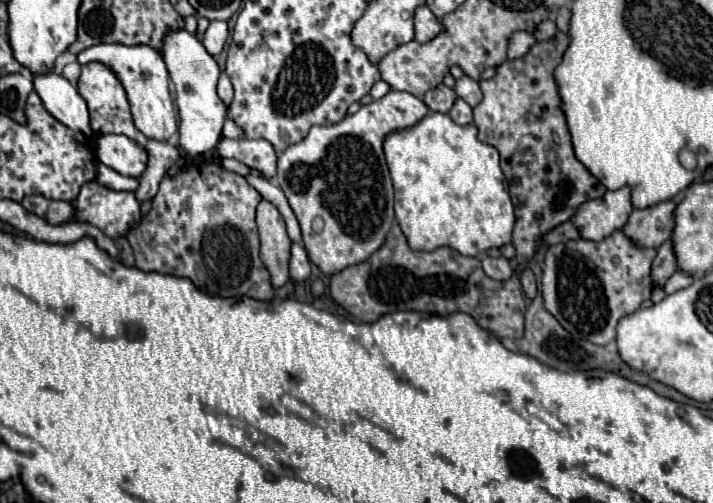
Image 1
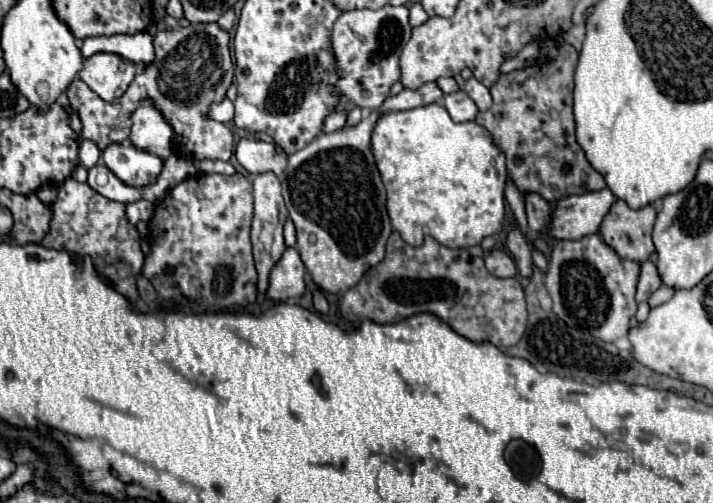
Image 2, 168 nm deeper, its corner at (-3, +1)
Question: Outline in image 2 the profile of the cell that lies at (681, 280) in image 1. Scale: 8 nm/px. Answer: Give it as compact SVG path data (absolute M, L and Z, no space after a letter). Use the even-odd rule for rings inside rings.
M662 286L662 288L658 288L652 296L650 296L650 306L654 308L654 306L658 306L658 304L664 304L664 302L668 302L670 298L672 298L672 294L674 294L674 288L670 288L670 286Z

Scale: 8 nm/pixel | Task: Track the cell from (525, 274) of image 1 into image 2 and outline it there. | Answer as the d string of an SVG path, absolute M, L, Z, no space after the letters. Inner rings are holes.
M512 228L512 232L508 234L508 240L506 240L506 246L514 256L518 274L524 276L524 278L530 278L534 262L532 262L532 256L530 256L530 246L528 246L528 242L524 240L524 236L518 228Z

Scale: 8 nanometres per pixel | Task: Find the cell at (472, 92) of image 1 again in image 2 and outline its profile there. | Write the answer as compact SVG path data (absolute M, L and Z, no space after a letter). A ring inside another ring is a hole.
M470 78L470 80L466 82L464 92L474 100L474 104L476 104L480 110L484 110L484 108L490 108L490 106L492 106L490 90L488 90L484 84L480 84L476 78Z

